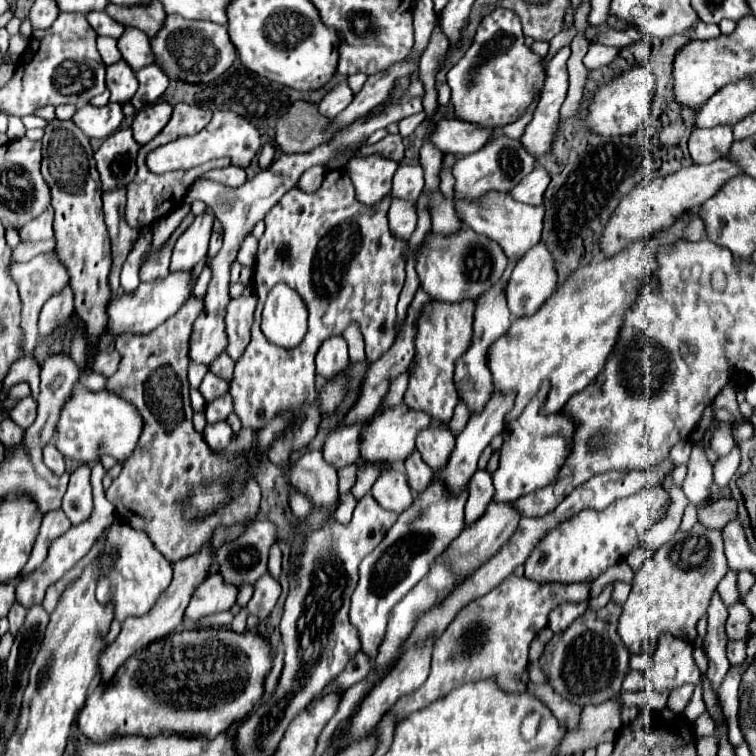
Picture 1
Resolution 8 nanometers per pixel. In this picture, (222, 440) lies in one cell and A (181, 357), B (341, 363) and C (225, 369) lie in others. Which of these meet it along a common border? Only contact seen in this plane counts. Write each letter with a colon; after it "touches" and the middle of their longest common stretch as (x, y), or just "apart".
A: touches (207, 445)
B: apart
C: apart

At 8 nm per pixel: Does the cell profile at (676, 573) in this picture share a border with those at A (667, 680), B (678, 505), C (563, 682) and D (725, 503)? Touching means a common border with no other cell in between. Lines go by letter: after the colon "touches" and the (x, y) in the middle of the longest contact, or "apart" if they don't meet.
A: touches (673, 636)
B: touches (667, 541)
C: touches (619, 635)
D: touches (708, 526)

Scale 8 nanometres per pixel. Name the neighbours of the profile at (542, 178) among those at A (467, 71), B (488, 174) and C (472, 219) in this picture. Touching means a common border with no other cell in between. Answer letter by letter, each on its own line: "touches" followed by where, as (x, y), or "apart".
A: apart
B: touches (523, 177)
C: touches (523, 202)

